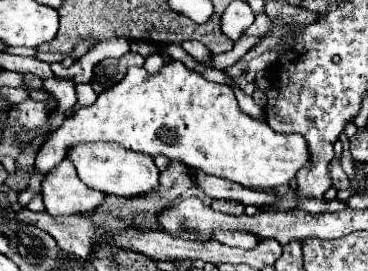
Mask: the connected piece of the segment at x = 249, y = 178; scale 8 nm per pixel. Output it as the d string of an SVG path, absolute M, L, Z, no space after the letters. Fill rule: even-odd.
M182 61L164 63L156 75L150 75L144 67L130 67L124 81L102 91L90 107L78 109L46 139L36 155L36 167L46 175L66 157L68 147L94 141L114 141L148 157L164 155L260 191L286 185L300 169L312 167L308 143L302 135L276 133L266 123L242 113L228 85L206 81Z

